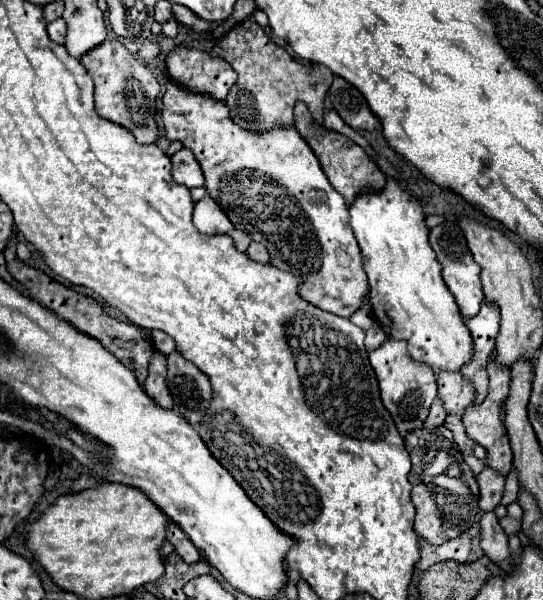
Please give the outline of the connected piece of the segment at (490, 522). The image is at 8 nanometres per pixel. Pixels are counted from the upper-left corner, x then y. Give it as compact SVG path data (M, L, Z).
M485 512L479 520L481 524L481 548L483 552L497 564L509 560L509 544L507 534L503 532L495 512Z

